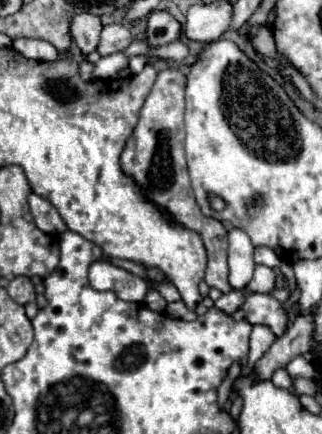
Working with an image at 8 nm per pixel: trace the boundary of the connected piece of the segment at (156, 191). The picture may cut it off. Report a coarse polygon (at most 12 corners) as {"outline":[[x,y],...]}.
{"outline":[[166,69],[120,163],[208,247],[206,283],[232,291],[228,231],[202,215],[184,157],[186,75]]}

